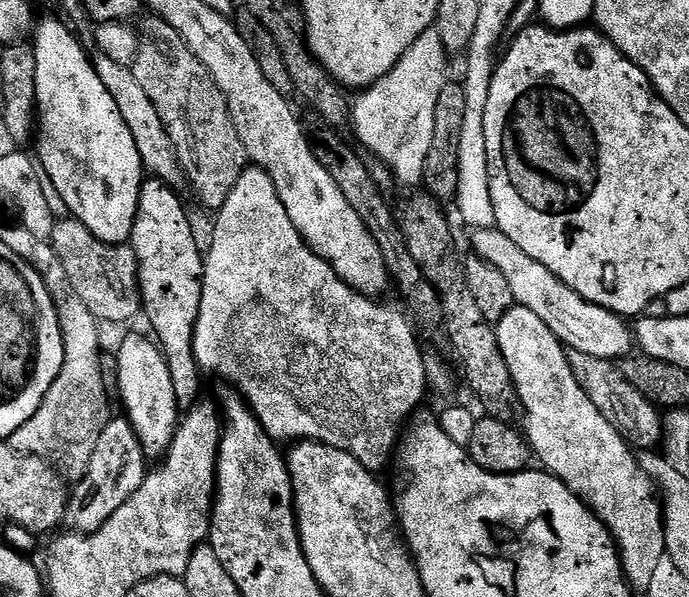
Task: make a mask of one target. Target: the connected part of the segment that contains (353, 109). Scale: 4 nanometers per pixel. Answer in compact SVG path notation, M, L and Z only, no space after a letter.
M435 27L425 30L402 54L402 58L378 82L359 93L357 100L350 104L350 128L356 131L356 140L368 152L376 155L379 163L385 164L392 171L395 183L417 184L424 179L424 163L430 154L430 146L434 142L434 122L436 121L436 107L438 94L442 94L444 85L449 83L448 60L450 54L444 49L444 43Z

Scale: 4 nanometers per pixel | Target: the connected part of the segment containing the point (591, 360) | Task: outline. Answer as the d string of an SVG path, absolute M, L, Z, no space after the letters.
M574 351L568 352L568 361L574 378L578 378L578 386L586 390L586 398L598 406L602 418L606 418L606 422L610 422L610 426L614 426L614 430L618 430L633 449L652 450L661 443L664 434L661 409L647 400L613 361L599 360L590 354Z

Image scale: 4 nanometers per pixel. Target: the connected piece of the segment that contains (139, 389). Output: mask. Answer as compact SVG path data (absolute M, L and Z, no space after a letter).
M128 336L121 342L120 353L116 356L116 384L120 387L120 400L124 403L123 415L136 431L145 457L160 458L172 444L182 412L176 409L176 391L164 353L149 340L144 336Z

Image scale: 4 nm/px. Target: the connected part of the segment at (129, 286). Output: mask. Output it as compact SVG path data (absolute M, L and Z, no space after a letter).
M57 219L53 223L50 243L62 262L62 270L66 270L68 284L78 294L86 310L94 314L97 322L105 325L124 324L141 315L140 267L134 249L128 244L102 242L94 238L94 234L90 234L80 220L67 219Z

